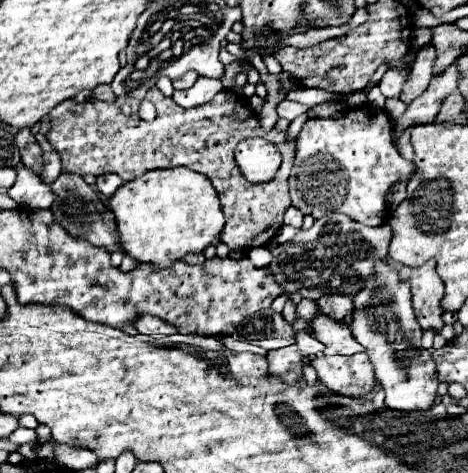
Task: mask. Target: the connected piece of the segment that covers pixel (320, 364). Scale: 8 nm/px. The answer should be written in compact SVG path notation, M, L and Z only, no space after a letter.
M364 351L344 357L320 355L314 357L310 365L316 369L318 379L338 395L364 397L378 385L372 363Z

